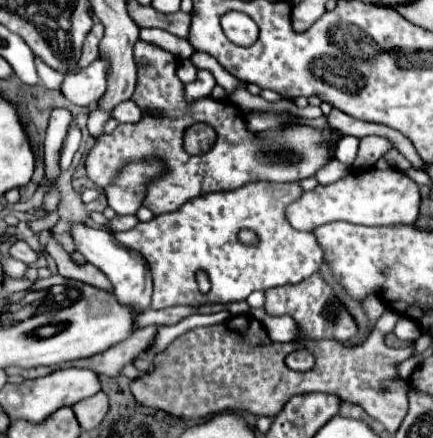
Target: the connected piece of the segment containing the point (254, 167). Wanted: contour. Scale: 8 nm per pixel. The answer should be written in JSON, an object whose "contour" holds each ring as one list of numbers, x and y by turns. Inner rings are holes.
{"contour":[[137,41,135,43,135,63,137,63,137,87,133,93,133,101,139,105,139,109,143,113,143,119,135,125,117,125,117,129,111,135,101,135,93,147,93,151,87,157,87,173,89,179,95,181,101,187,107,187,109,181,115,177,115,173,129,161,137,161,137,159,147,159,147,157,163,157,165,163,169,165,169,171,159,177,157,181,153,181,147,189,147,197,143,201,143,205,147,209,151,209,153,215,161,215,161,213,171,213,175,209,179,209,185,201,191,201,195,197,201,197,205,193,215,193,215,191,235,191,251,181,271,181,271,183,293,183,293,181,301,181,307,179,311,175,317,173,319,167,323,167,325,163,329,163,329,143,337,141,341,137,339,131,321,131,309,125,299,125,299,127,285,127,285,129,277,129,277,131,267,131,267,133,259,133,253,135,247,127,245,121,239,113,239,109,229,103,229,101,213,101,213,99,199,99,193,105,189,105,183,97,183,83,177,79,177,57,173,57,171,53,145,43,145,41],[195,123,207,123,215,129,217,133,217,141,215,145,203,153,203,155,187,155,187,151,183,149,183,133,195,125]]}

